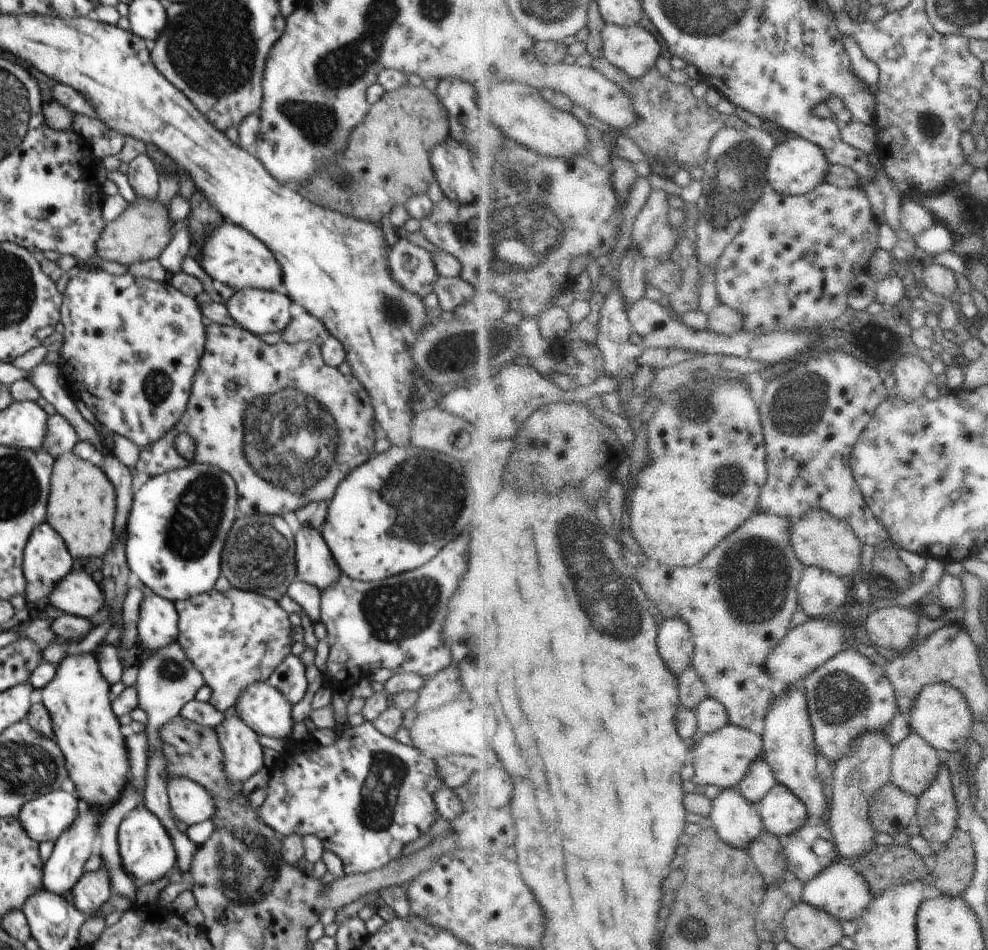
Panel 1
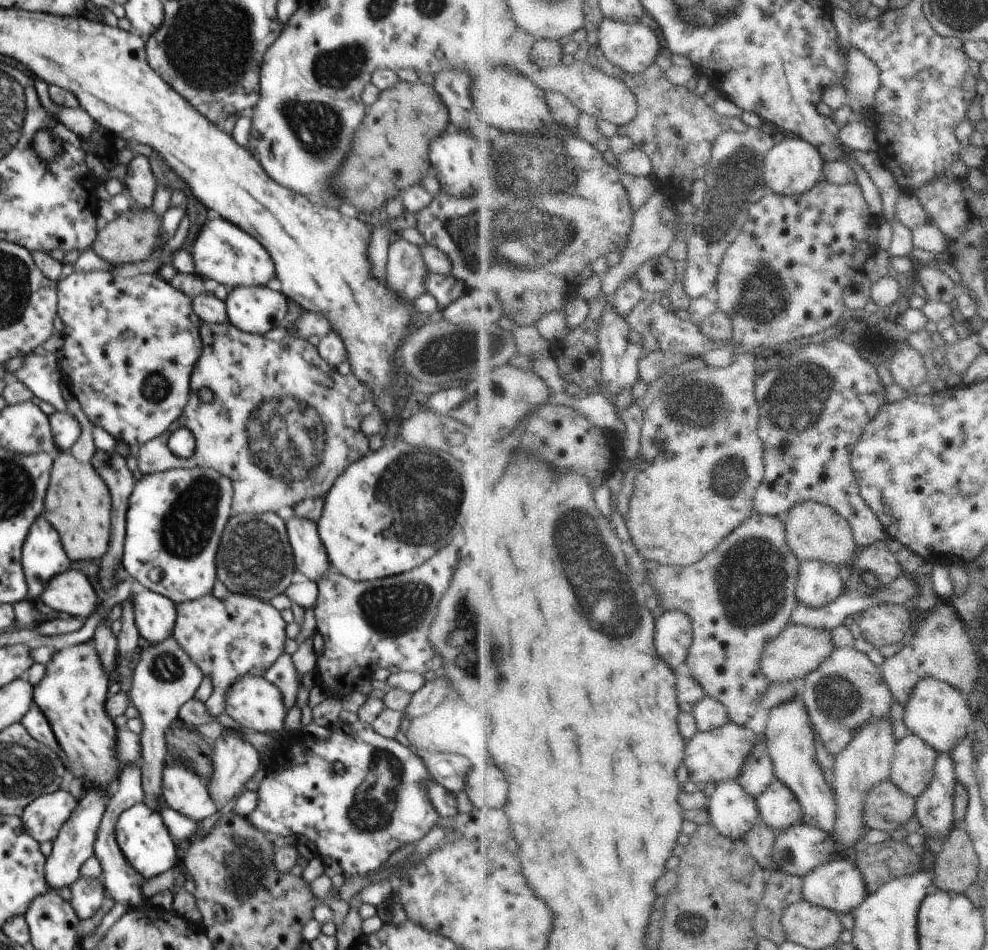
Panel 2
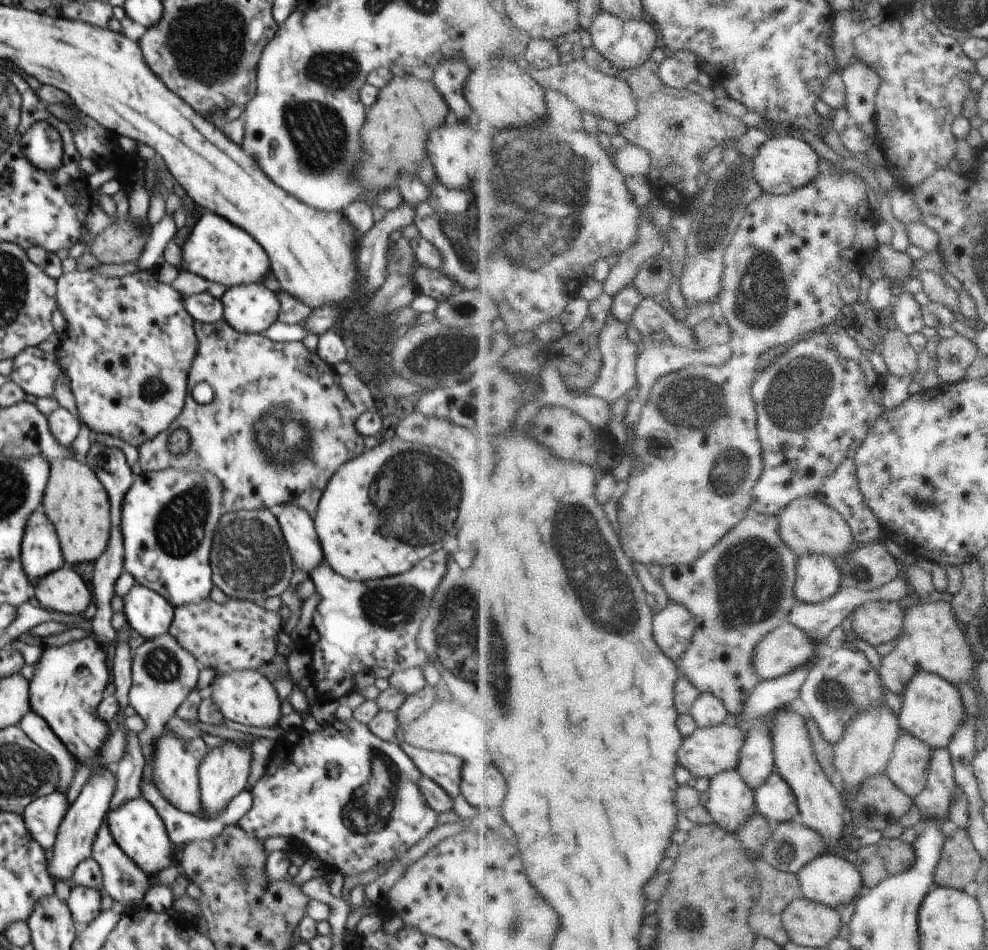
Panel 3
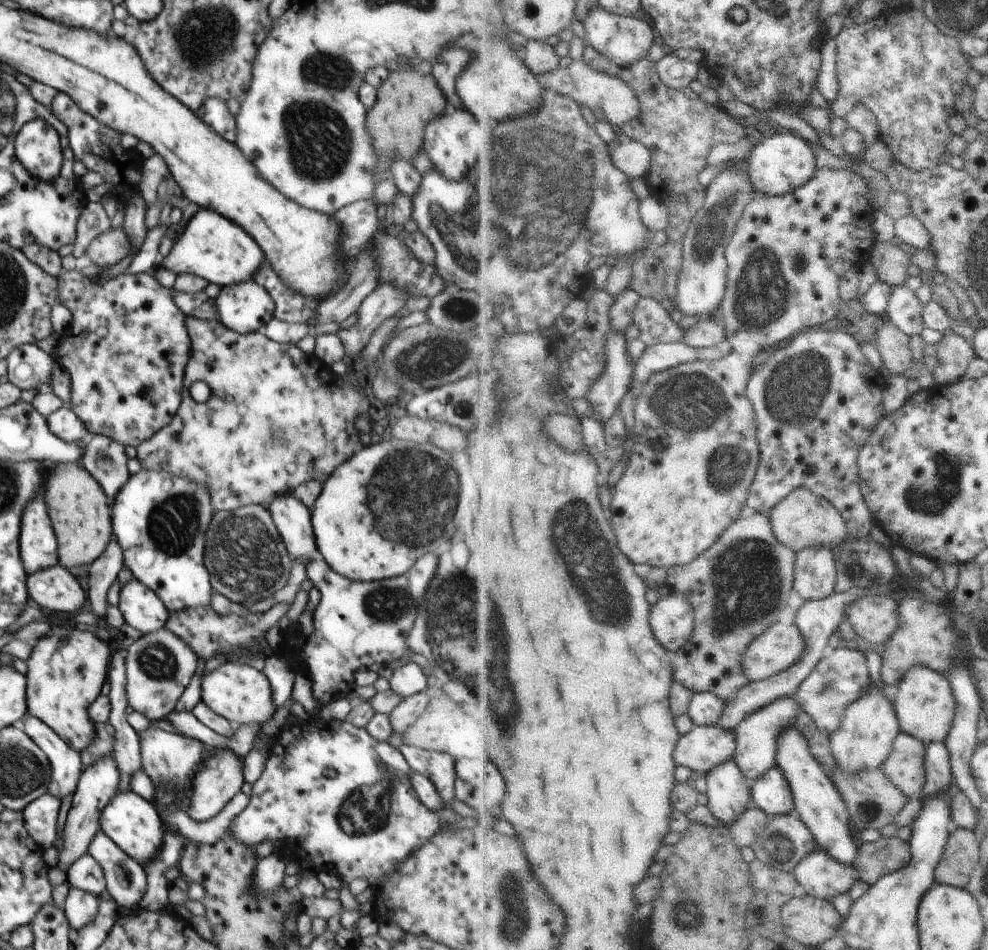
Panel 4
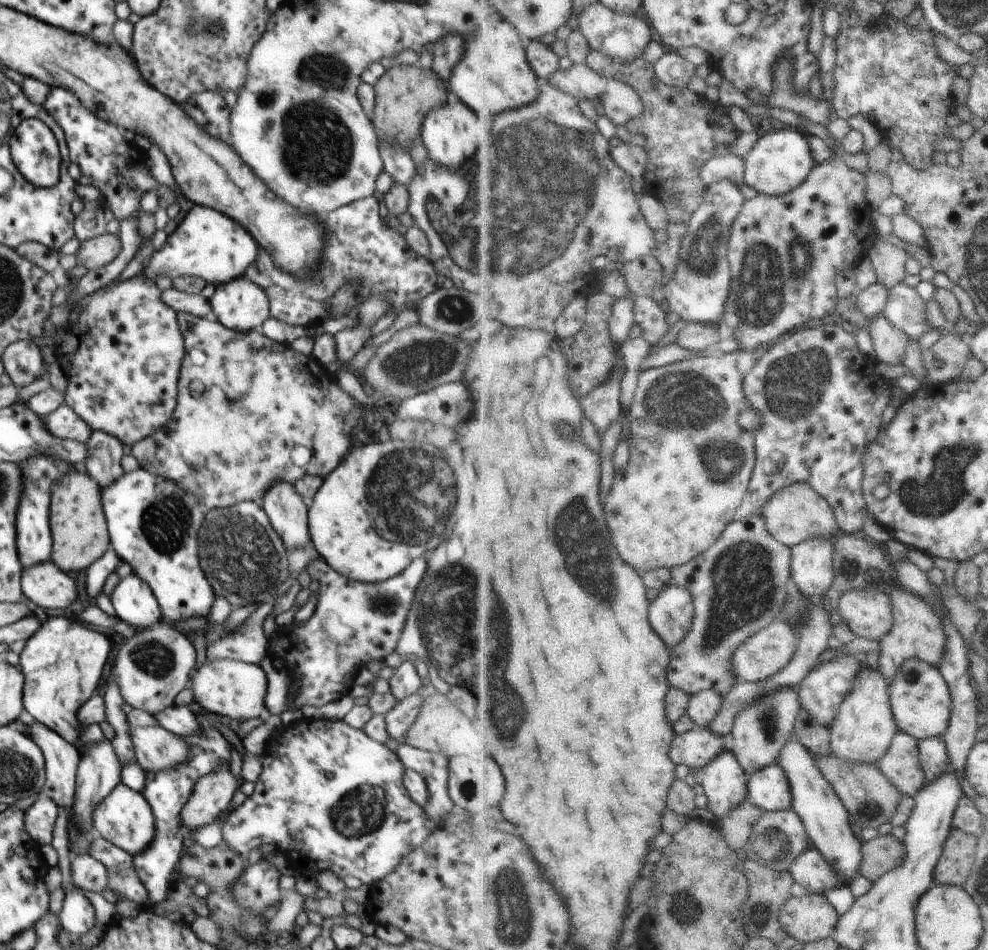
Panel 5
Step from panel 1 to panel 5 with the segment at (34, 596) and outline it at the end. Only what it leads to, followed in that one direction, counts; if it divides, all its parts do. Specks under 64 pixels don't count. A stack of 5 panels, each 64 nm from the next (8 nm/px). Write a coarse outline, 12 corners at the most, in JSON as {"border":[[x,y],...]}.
{"border":[[21,462],[17,549],[23,568],[50,561],[53,482],[74,466]]}

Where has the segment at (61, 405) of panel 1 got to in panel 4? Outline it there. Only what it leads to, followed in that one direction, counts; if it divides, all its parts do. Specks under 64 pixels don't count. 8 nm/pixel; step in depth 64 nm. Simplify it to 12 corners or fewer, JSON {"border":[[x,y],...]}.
{"border":[[35,344],[6,358],[9,381],[40,391],[58,364]]}

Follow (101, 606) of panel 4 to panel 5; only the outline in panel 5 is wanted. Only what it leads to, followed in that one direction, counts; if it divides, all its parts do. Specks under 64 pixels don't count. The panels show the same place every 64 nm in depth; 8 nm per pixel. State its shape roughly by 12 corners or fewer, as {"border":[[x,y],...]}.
{"border":[[112,545],[86,570],[87,593],[96,605],[104,582],[122,563]]}

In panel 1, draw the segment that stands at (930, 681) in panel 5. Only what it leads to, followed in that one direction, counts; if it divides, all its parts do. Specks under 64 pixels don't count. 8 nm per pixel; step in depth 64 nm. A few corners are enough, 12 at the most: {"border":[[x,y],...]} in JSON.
{"border":[[950,683],[923,687],[909,720],[934,748],[958,751],[971,706]]}

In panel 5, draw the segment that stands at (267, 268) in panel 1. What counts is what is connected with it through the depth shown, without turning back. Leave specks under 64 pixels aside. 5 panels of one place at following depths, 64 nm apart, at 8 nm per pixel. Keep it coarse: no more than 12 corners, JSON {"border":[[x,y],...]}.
{"border":[[194,205],[140,275],[218,286],[244,276],[259,244]]}

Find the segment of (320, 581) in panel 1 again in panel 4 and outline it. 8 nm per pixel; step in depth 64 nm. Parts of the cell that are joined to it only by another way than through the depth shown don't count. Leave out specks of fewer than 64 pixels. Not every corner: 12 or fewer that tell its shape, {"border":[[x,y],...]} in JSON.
{"border":[[292,493],[268,508],[290,556],[317,557],[311,512]]}

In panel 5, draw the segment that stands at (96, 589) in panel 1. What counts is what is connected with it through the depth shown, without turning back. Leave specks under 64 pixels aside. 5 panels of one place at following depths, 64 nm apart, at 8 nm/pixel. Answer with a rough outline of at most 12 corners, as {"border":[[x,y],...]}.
{"border":[[50,561],[23,568],[27,600],[64,610],[78,598],[74,580]]}

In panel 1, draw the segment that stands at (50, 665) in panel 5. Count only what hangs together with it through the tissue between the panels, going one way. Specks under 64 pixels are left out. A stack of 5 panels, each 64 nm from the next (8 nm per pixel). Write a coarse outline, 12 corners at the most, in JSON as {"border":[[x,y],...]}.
{"border":[[72,650],[41,689],[81,804],[131,778],[111,686]]}

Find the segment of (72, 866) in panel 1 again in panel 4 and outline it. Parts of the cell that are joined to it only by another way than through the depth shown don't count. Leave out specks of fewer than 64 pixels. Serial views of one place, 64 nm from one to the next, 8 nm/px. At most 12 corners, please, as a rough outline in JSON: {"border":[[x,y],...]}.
{"border":[[116,761],[84,770],[68,811],[57,866],[89,853],[100,815],[119,790]]}

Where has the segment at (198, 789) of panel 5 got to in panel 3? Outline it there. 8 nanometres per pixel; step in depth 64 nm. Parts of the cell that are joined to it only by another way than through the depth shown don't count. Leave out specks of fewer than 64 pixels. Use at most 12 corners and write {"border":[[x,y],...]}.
{"border":[[234,741],[198,767],[206,818],[244,791],[252,751]]}

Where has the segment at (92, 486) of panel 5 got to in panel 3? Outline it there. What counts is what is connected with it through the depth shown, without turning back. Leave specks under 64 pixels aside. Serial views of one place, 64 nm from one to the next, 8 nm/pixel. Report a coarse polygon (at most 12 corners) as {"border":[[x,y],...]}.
{"border":[[51,461],[42,511],[68,565],[95,562],[111,504],[94,471]]}

